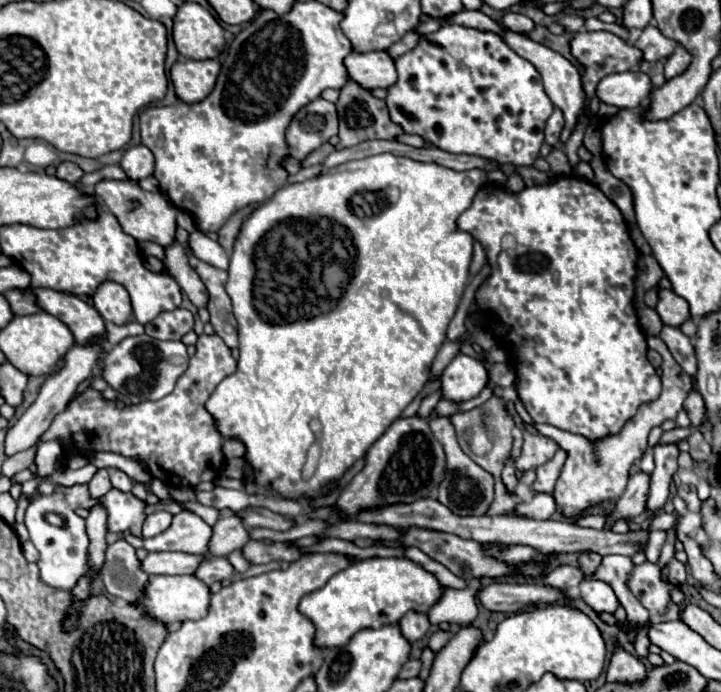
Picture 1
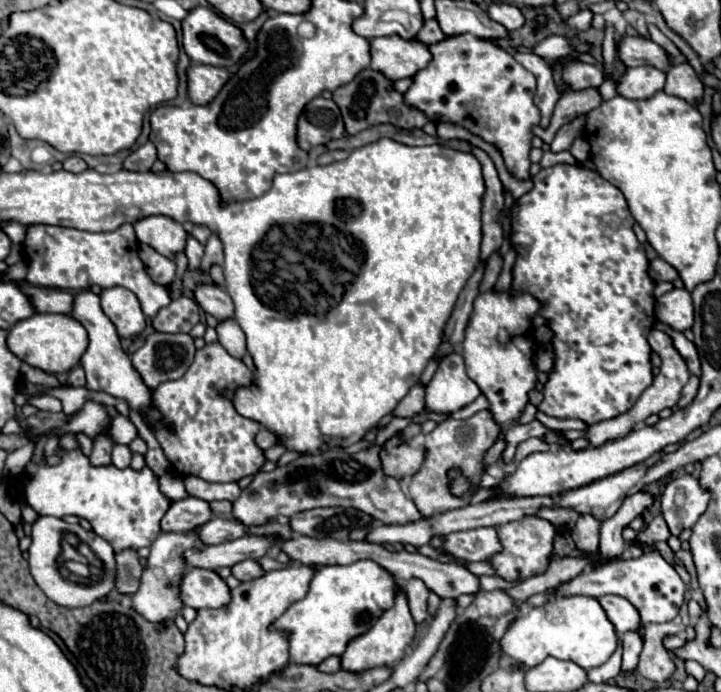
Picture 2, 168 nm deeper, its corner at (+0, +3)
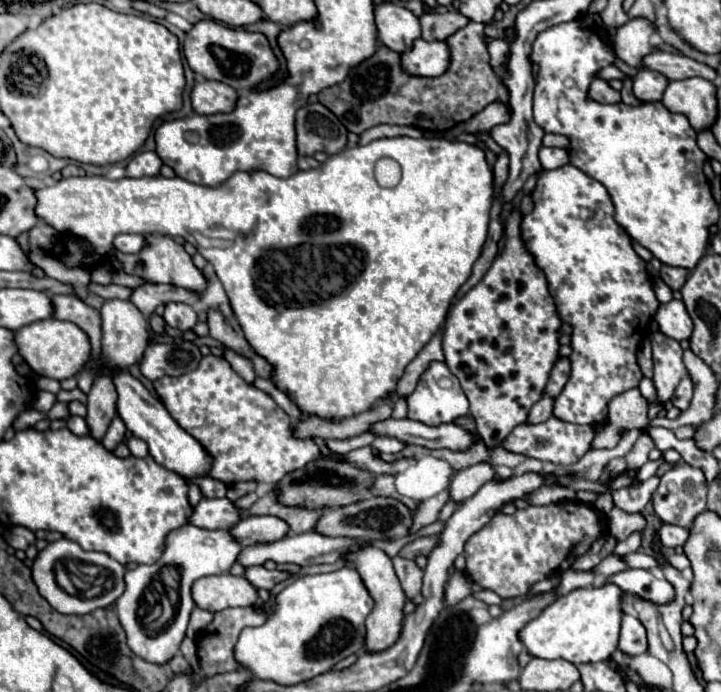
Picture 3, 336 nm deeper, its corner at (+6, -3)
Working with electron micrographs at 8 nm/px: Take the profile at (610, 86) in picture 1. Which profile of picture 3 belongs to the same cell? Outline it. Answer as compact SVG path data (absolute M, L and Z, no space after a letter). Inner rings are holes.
M650 68L638 70L634 78L634 96L642 102L658 102L662 100L662 92L668 86L668 78Z

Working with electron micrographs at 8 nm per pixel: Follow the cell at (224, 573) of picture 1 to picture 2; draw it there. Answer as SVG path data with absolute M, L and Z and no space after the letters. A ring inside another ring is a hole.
M244 560L244 562L238 562L236 566L232 566L232 576L238 580L254 580L262 574L264 574L264 570L258 566L256 560Z

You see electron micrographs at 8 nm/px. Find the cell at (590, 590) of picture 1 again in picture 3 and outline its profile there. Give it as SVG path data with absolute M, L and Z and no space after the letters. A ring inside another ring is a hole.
M624 614L622 618L622 630L620 630L620 650L628 656L646 654L648 640L646 640L646 628L636 616Z

